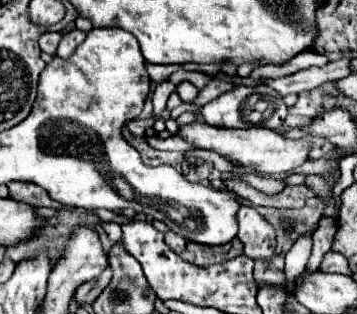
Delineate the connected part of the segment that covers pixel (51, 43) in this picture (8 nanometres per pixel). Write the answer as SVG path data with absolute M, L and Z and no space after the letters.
M45 33L45 35L41 35L41 39L39 39L41 51L49 53L49 55L55 55L55 49L57 49L61 37L63 37L63 33Z

